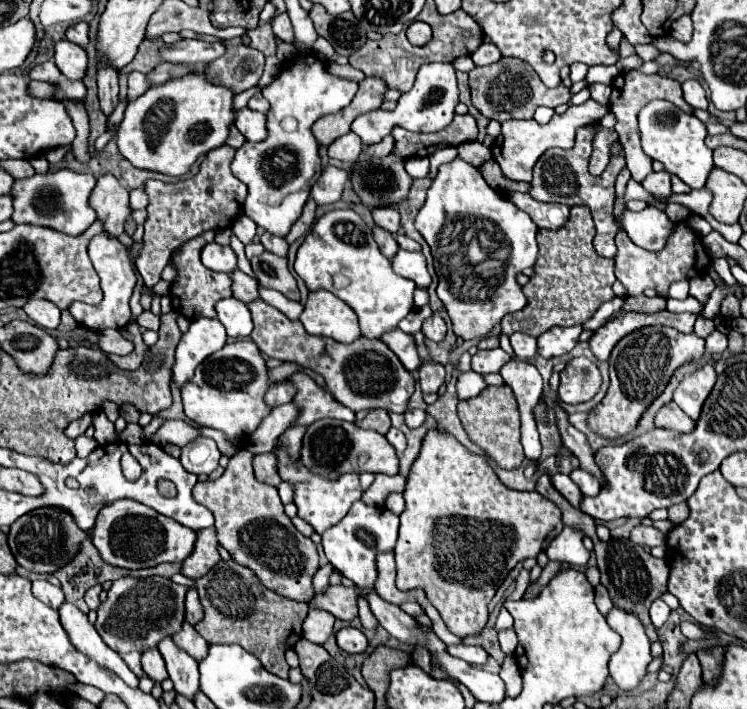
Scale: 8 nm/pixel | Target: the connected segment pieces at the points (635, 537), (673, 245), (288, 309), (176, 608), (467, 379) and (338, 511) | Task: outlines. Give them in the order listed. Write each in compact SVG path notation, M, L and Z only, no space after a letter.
M643 524L637 525L632 529L632 542L640 544L640 546L648 546L650 548L666 544L666 535L652 526Z
M678 222L672 238L668 238L664 250L660 252L648 252L644 248L638 248L636 244L632 244L632 240L628 238L626 232L618 232L616 234L616 256L614 256L614 274L616 278L624 284L628 296L636 296L642 294L646 288L654 288L658 292L668 290L668 286L676 280L686 280L690 278L690 268L694 268L696 264L696 246L702 248L700 238L690 230L690 226L686 222Z
M259 285L259 296L264 302L272 304L274 308L278 308L284 316L288 316L288 318L292 318L292 320L298 320L300 312L302 312L302 304L300 304L300 302L292 302L292 300L288 300L286 296L282 296L280 292L266 290L266 288L262 288L262 286Z
M162 576L152 578L120 578L112 582L108 598L98 608L96 630L100 638L116 650L118 656L128 664L128 668L142 678L140 656L146 648L154 648L164 636L174 636L184 622L184 596L190 588L170 582Z
M472 370L460 374L460 378L458 378L458 396L460 396L460 400L466 400L466 398L472 398L472 396L480 394L484 388L486 388L484 378L480 374L472 372Z
M274 446L272 452L278 460L280 478L294 486L294 504L298 508L298 516L308 522L318 534L322 534L322 524L338 524L348 508L354 504L354 500L360 500L364 494L358 474L344 474L340 476L340 480L322 480L322 476L310 472L300 460L290 460L290 454L284 446Z

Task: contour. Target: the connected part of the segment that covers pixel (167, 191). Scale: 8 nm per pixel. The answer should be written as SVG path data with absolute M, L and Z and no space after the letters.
M230 146L214 148L200 164L198 174L188 180L176 184L148 180L144 184L150 204L146 208L148 220L144 224L144 246L136 258L136 268L142 274L146 288L152 288L160 280L158 274L168 264L174 248L180 248L184 242L206 230L224 230L240 214L248 188L230 172L234 152L236 150Z

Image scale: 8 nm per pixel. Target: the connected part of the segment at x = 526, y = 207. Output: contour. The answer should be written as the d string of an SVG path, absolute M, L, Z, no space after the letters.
M514 192L508 196L518 208L522 208L524 212L530 214L532 222L538 226L538 228L548 228L548 230L558 230L566 220L568 220L568 214L570 214L570 208L564 206L564 204L544 204L544 202L538 202L534 200L530 194L520 194L520 192Z

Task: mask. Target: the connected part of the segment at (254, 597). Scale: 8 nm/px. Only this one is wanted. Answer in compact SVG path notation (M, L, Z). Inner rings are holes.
M220 560L214 564L206 576L196 580L196 590L204 606L204 618L194 628L206 642L240 644L246 652L252 652L268 672L288 678L290 668L284 660L284 650L300 640L306 612L304 602L284 598L264 588L250 568L234 560Z

